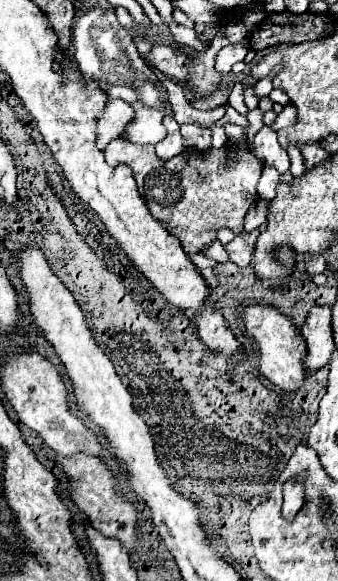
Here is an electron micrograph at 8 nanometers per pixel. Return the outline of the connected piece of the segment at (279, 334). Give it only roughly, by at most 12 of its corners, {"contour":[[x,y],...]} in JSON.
{"contour":[[275,308],[243,310],[259,374],[287,392],[305,380],[305,340]]}

